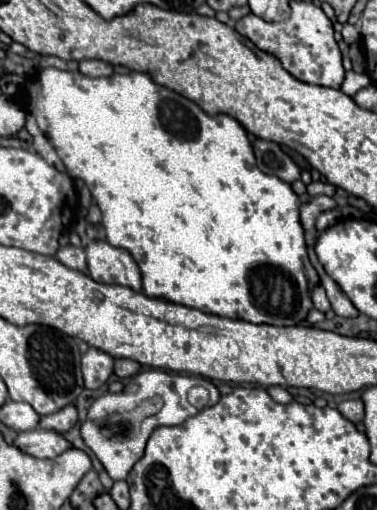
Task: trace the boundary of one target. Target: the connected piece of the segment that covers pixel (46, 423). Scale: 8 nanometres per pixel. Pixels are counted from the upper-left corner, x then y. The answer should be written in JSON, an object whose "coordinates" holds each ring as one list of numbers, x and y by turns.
{"coordinates":[[66,405,60,411,56,411,54,415,46,415,40,419,40,427,46,431,56,431,56,433,64,433,70,427,74,427,78,423,78,411,76,405]]}

